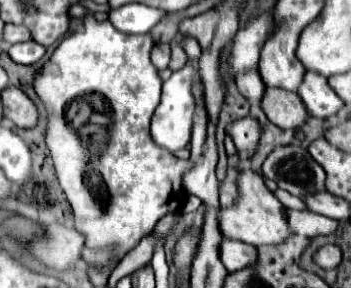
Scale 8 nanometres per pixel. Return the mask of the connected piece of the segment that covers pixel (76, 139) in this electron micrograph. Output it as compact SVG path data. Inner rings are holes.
M85 16L85 18L83 18L83 32L75 32L75 34L65 36L63 42L61 42L61 44L55 48L55 52L51 54L51 58L45 62L45 68L43 68L41 72L37 72L37 74L35 74L35 80L33 80L33 90L35 90L35 94L39 96L39 100L43 102L45 110L47 110L45 144L47 144L47 148L49 148L49 152L51 152L51 158L53 158L53 164L55 164L55 172L57 172L57 178L59 178L59 184L61 184L61 188L63 188L63 192L65 192L65 196L67 196L67 200L69 200L69 204L71 204L71 208L73 208L75 228L85 236L85 246L89 246L89 248L115 246L115 258L117 258L117 260L121 260L121 258L127 254L127 250L135 248L135 246L139 244L139 240L141 240L143 236L147 236L147 234L153 230L153 226L157 224L157 220L159 220L161 216L165 216L171 208L177 210L177 208L183 206L183 198L185 198L185 194L183 194L181 178L183 178L183 174L185 174L189 168L193 168L189 162L185 162L185 160L177 160L171 152L167 152L165 148L157 146L157 144L151 140L151 134L149 134L149 122L151 122L153 110L155 110L157 104L159 104L161 84L163 84L161 78L159 78L157 68L155 68L155 66L151 64L151 60L149 60L149 52L151 52L151 48L153 48L153 40L151 40L149 34L143 34L143 36L123 34L123 32L119 32L109 20L105 20L105 22L97 22L93 16ZM83 104L87 104L89 110L101 110L101 122L97 122L97 124L101 126L101 140L99 140L99 144L93 144L95 140L93 140L91 136L81 136L81 134L83 134L81 128L73 128L73 124L71 124L71 118L77 116L77 112L81 110ZM91 144L93 144L93 148L97 150L97 158L91 156L91 150L89 150Z

